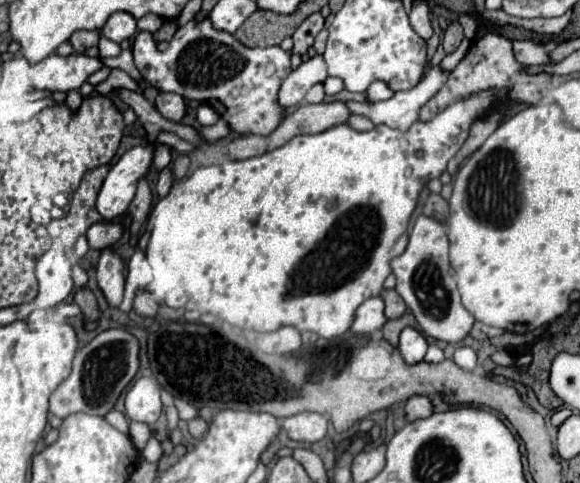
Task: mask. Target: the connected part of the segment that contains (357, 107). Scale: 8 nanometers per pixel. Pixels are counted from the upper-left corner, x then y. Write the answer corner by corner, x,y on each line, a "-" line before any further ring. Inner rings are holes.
431,67
423,77
423,81
409,91
399,91
391,99
379,101
379,103
349,101
347,107
357,115
369,117
375,125
383,123
391,127
391,121
417,121
419,109
443,87
443,83
447,81
447,75
449,73
439,67

